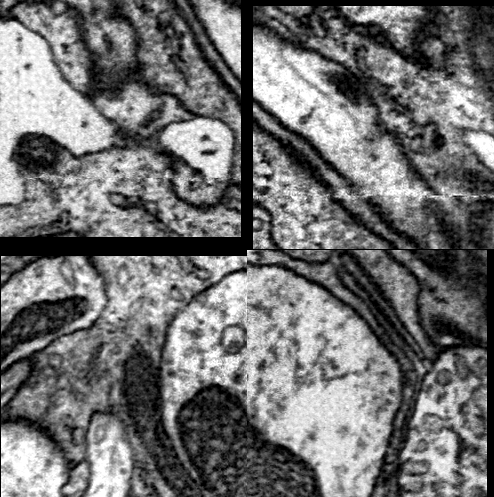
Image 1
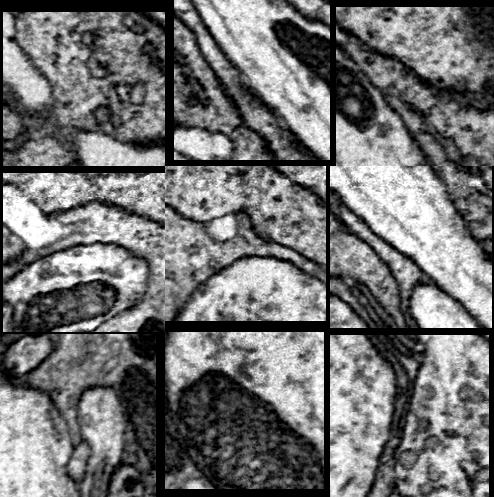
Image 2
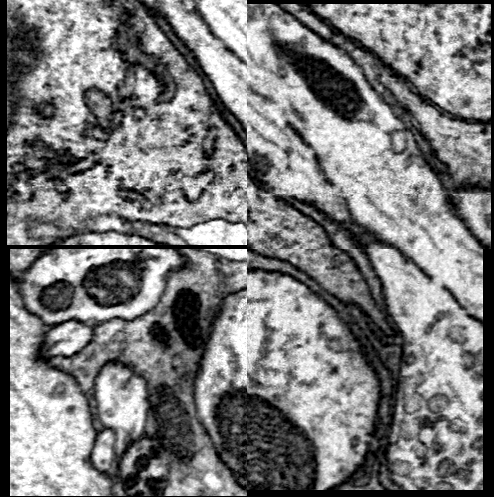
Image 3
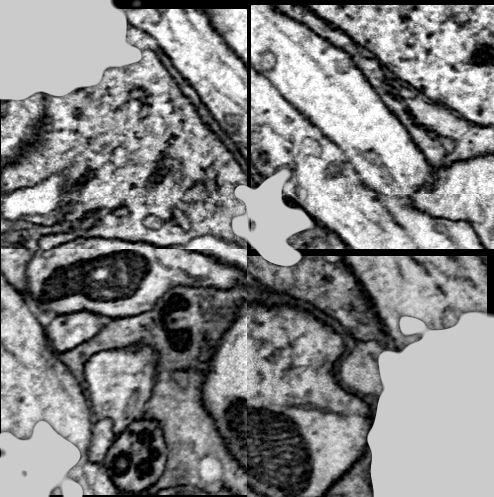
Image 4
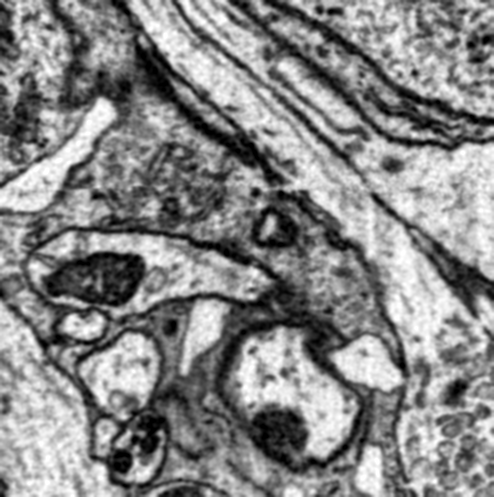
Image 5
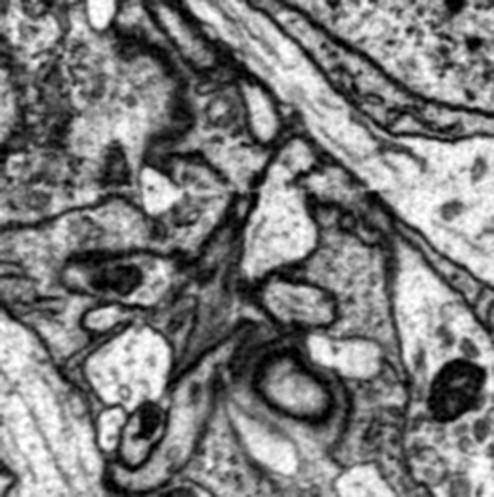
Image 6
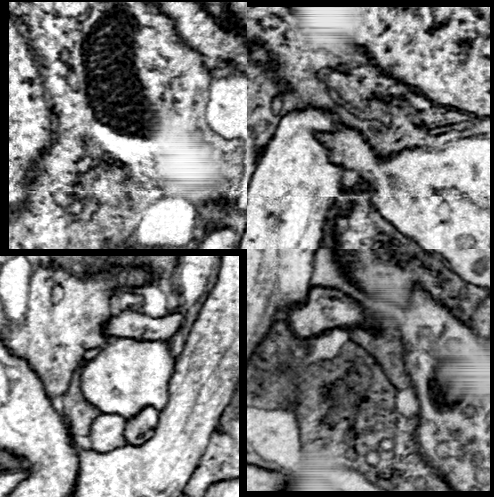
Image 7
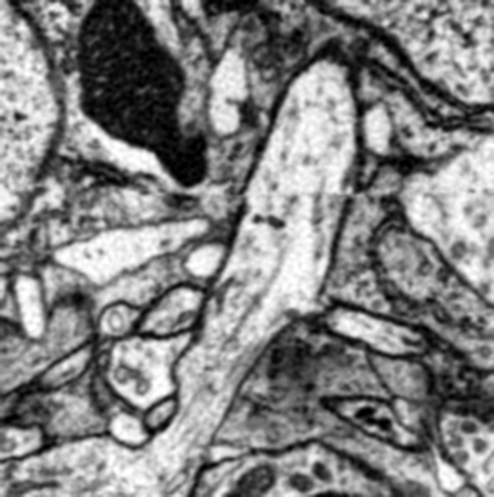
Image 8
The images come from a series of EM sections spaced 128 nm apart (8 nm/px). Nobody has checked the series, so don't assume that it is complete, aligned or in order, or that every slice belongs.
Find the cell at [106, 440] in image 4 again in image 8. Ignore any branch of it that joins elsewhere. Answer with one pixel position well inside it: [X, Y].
[128, 429]

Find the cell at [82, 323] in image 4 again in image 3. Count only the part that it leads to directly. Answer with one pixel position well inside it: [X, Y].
[65, 340]

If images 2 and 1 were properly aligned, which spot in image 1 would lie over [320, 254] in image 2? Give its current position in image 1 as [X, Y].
[315, 266]

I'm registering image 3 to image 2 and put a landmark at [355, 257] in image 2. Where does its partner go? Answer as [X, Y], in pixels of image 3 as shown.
[346, 254]

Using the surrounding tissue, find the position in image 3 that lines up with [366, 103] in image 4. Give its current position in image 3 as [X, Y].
[359, 103]

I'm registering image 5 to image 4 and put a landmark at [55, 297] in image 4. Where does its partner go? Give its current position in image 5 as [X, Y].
[46, 300]

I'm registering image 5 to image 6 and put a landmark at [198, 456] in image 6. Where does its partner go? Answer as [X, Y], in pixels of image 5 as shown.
[199, 457]

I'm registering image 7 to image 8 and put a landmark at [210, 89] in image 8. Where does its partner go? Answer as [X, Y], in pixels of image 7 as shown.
[218, 85]

